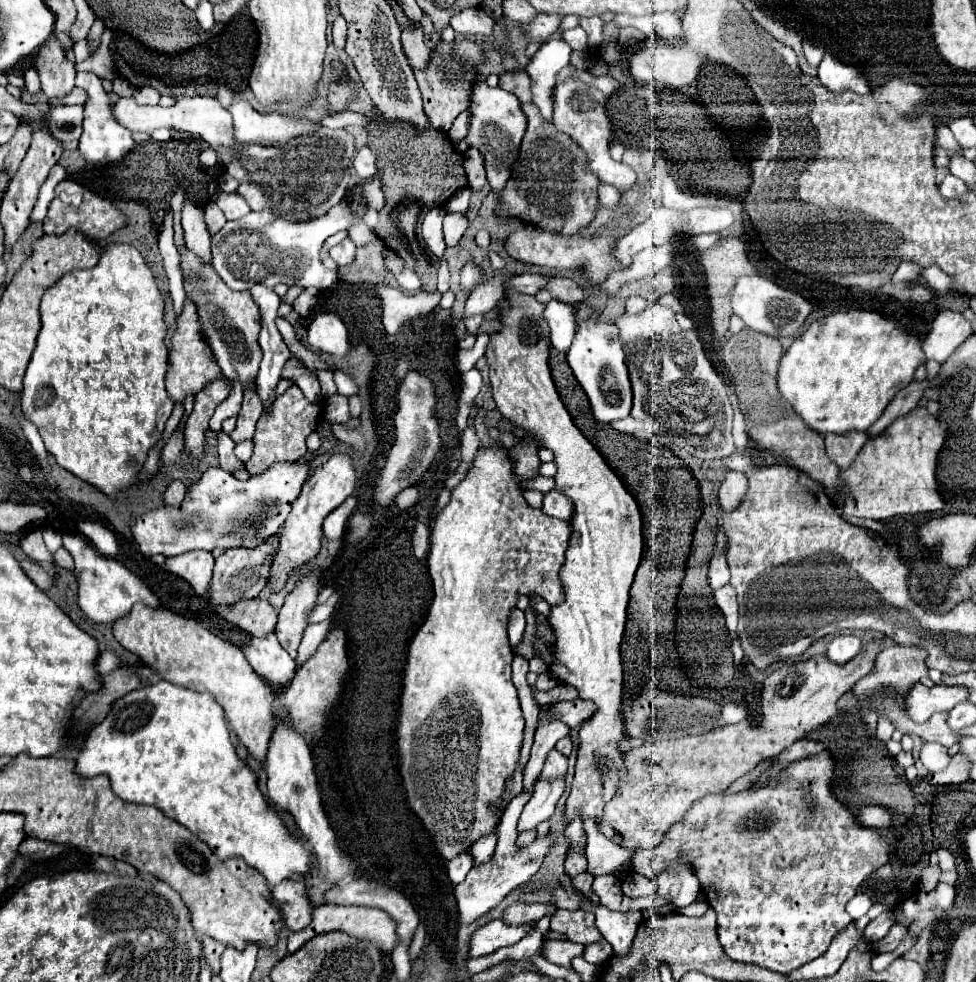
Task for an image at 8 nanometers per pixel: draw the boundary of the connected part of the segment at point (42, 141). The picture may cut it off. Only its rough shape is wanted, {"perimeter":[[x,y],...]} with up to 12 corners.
{"perimeter":[[47,128],[33,134],[1,206],[5,246],[29,224],[37,190],[61,160]]}

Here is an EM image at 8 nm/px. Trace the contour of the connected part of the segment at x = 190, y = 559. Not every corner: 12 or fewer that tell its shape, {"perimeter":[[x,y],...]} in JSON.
{"perimeter":[[185,552],[165,560],[165,570],[204,596],[213,554]]}

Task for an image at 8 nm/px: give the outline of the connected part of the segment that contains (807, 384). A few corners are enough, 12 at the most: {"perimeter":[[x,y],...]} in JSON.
{"perimeter":[[876,311],[815,320],[777,386],[819,434],[865,432],[925,364]]}

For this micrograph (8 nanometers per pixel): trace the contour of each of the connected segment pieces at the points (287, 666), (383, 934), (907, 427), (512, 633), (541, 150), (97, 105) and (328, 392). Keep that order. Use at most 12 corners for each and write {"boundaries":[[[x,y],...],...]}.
{"boundaries":[[[275,634],[241,650],[273,692],[289,686],[295,660]],[[315,908],[313,922],[289,934],[295,952],[317,934],[347,932],[377,942],[399,944],[395,922],[381,908]],[[921,406],[867,438],[845,514],[941,510],[945,426]],[[515,610],[509,620],[509,642],[513,652],[525,632],[525,614]],[[533,104],[495,216],[577,234],[599,176]],[[77,72],[87,90],[79,152],[103,166],[135,146],[115,120],[111,96],[91,72]],[[315,372],[325,398],[337,392],[333,372]]]}

